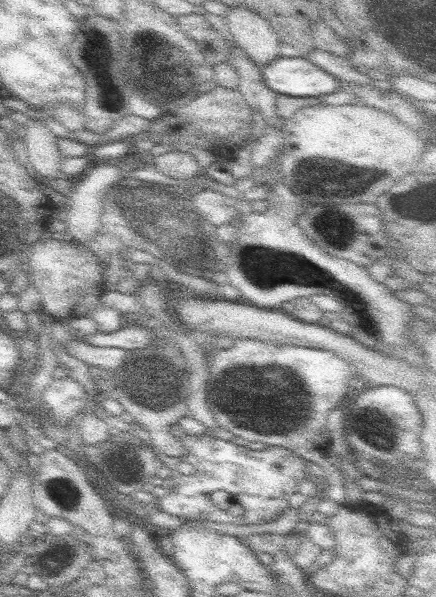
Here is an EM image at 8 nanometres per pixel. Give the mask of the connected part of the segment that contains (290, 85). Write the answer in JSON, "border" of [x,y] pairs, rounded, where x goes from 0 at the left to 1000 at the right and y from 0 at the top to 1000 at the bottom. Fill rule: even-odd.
{"border":[[[693,92],[677,97],[644,94],[624,102],[606,116],[606,134],[615,137],[615,146],[633,156],[670,159],[674,162],[729,162],[729,159],[752,159],[780,151],[780,134],[732,109],[716,106]]]}

